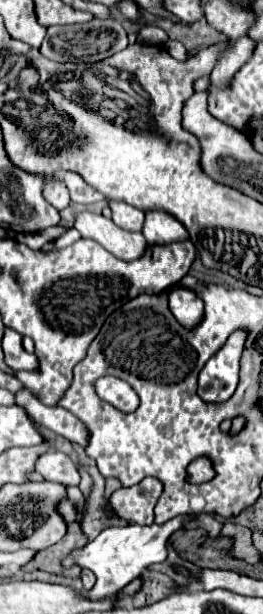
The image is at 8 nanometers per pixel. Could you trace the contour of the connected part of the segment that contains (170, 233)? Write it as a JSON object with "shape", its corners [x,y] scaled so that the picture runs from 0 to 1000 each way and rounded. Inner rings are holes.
{"shape":[[[555,345],[540,381],[567,401],[582,397],[650,397],[711,391],[719,381],[688,362],[673,362],[635,345]]]}

